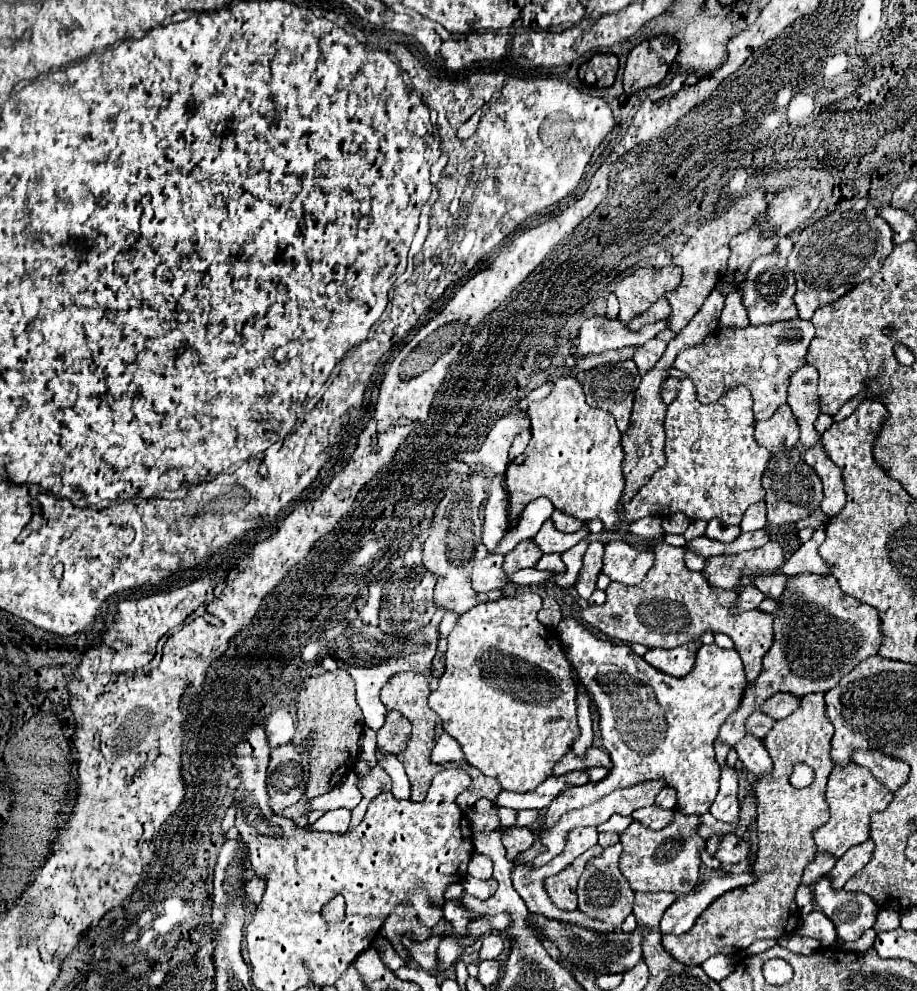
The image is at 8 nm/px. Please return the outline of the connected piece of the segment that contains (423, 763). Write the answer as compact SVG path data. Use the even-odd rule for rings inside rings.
M413 671L391 677L391 681L387 681L387 685L381 689L381 701L387 707L387 711L391 711L391 707L399 707L399 713L411 721L411 735L407 741L407 747L405 747L405 751L401 751L397 755L397 759L403 763L407 777L411 781L411 801L423 801L433 775L443 769L441 765L431 761L431 751L433 751L437 739L441 737L443 727L441 727L439 715L433 713L431 707L427 705L429 693L431 693L431 689L429 689L427 677L421 673L413 673Z

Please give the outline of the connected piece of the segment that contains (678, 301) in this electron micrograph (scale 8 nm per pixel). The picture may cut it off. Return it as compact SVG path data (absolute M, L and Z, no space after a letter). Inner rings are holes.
M751 189L751 193L747 193L743 201L735 201L735 205L731 205L731 209L723 213L723 217L707 217L707 221L697 225L695 233L689 237L683 251L677 257L673 257L673 263L683 269L683 277L675 291L665 293L671 305L671 315L667 317L667 327L671 331L679 333L691 321L691 317L701 309L701 301L707 299L707 295L713 291L715 283L723 277L727 269L727 259L731 253L729 249L731 237L751 229L751 225L755 223L755 217L767 209L773 197L775 193L765 193L765 189Z

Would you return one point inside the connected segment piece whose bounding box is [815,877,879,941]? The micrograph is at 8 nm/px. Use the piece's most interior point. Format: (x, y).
(852, 913)

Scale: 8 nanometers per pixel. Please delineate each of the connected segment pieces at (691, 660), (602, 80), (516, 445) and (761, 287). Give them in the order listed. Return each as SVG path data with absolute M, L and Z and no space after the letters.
M691 641L675 649L649 649L643 659L661 673L667 673L671 677L685 677L695 667L695 653L699 647L701 641Z
M597 53L589 59L589 69L593 69L593 73L597 75L597 87L611 87L619 69L619 61L615 55L611 53Z
M523 429L523 431L519 431L517 435L515 435L515 439L513 439L513 445L511 445L511 449L509 449L509 459L515 459L517 455L521 455L523 451L525 451L525 447L527 447L527 443L529 443L529 429Z
M775 253L759 257L751 269L747 271L743 283L743 305L749 313L751 325L763 325L763 323L773 323L773 321L789 321L797 317L797 307L793 303L795 295L795 277L787 267L787 261L777 257Z

